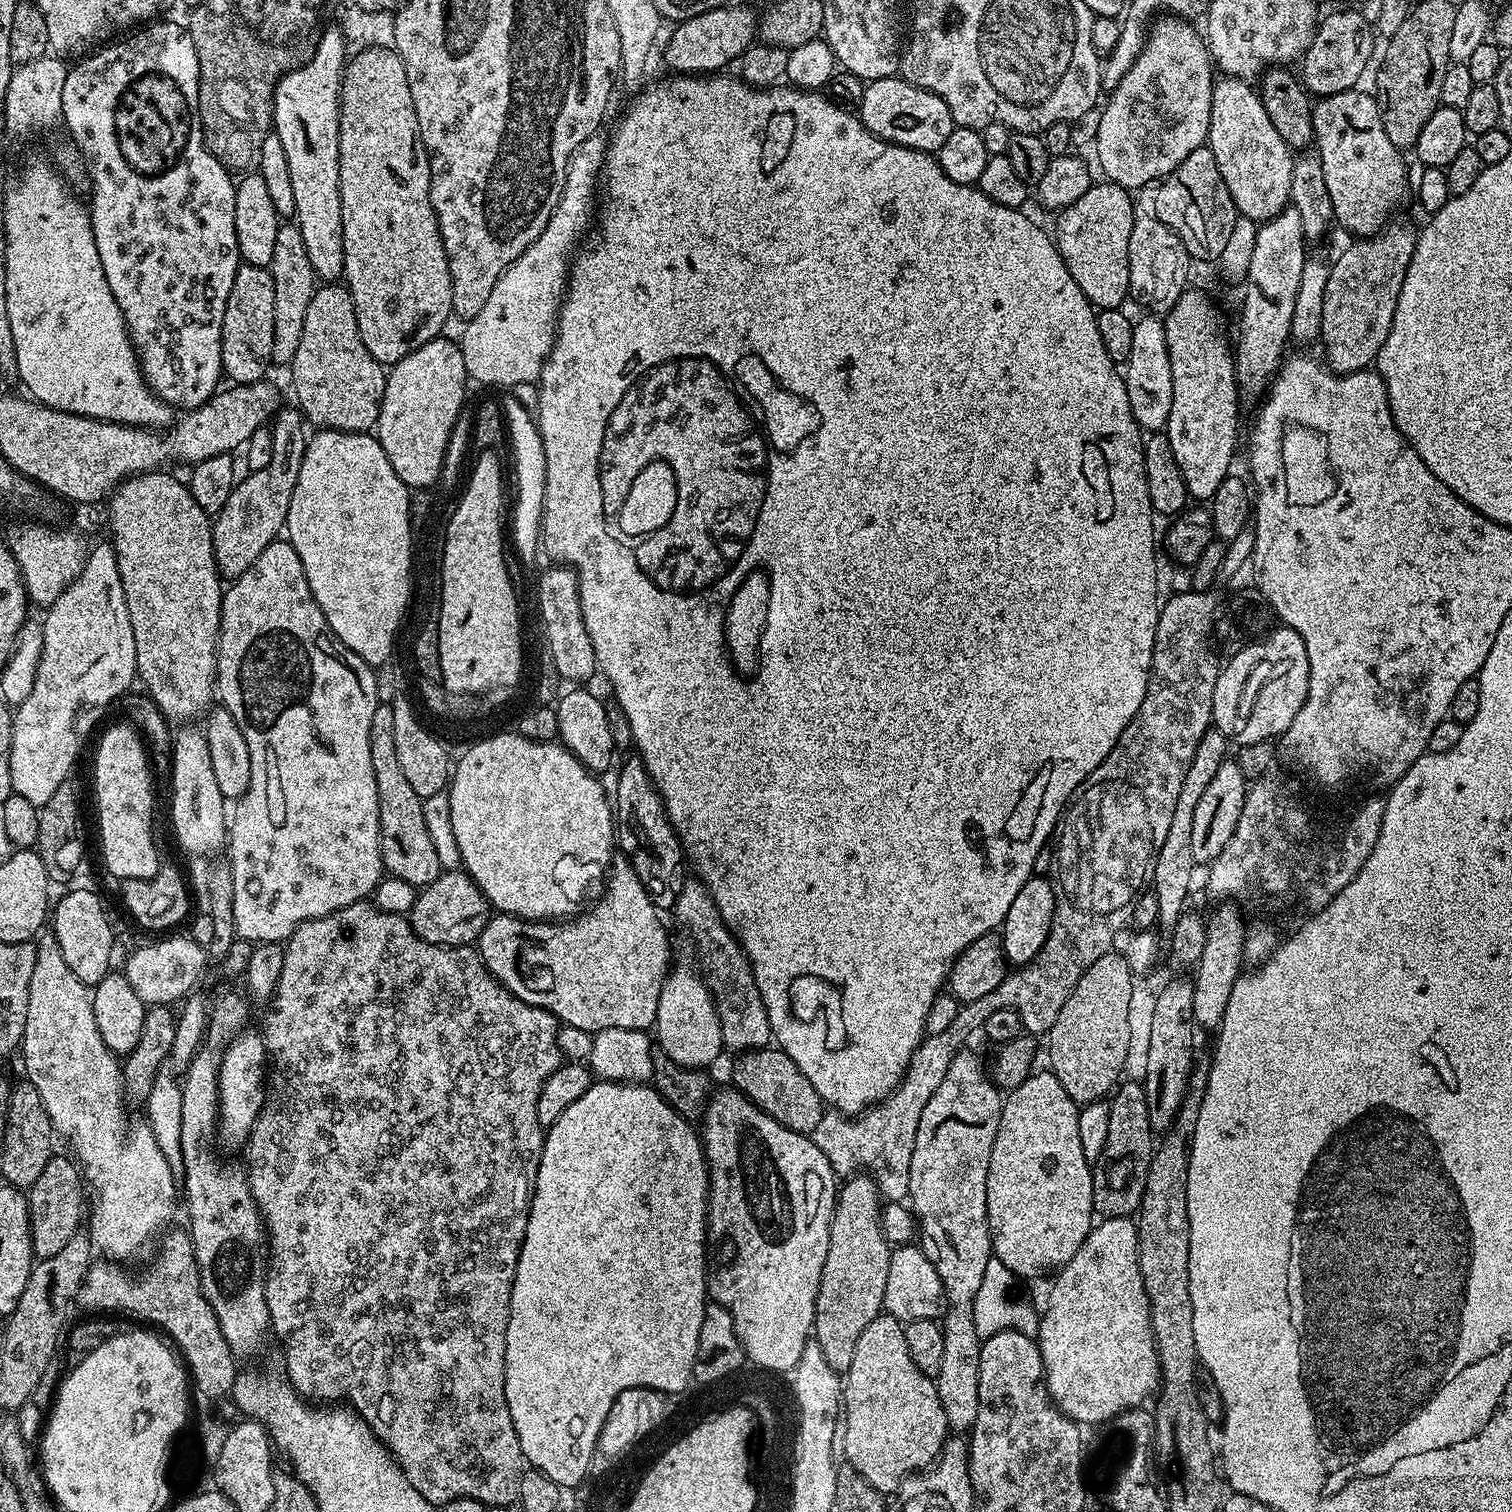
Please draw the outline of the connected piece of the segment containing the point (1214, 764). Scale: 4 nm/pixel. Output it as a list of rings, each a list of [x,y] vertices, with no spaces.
[[[1215,726],[1198,742],[1198,750],[1194,750],[1194,762],[1190,762],[1190,770],[1186,770],[1186,782],[1182,782],[1182,790],[1178,794],[1178,806],[1174,806],[1174,818],[1170,822],[1170,831],[1166,834],[1166,842],[1162,842],[1162,850],[1156,855],[1156,861],[1150,873],[1150,888],[1158,898],[1159,927],[1170,930],[1178,922],[1181,912],[1185,911],[1188,891],[1192,888],[1192,869],[1194,863],[1191,856],[1190,830],[1193,829],[1194,808],[1198,805],[1202,794],[1211,778],[1218,771],[1224,760],[1230,756],[1230,741]]]

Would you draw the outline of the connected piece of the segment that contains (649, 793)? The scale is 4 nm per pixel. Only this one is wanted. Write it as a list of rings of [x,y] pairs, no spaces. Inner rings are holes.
[[[629,755],[621,764],[624,765],[616,776],[616,796],[614,792],[616,848],[627,856],[630,866],[634,866],[634,874],[638,874],[657,908],[671,909],[676,903],[678,886],[686,879],[684,849],[666,814],[660,791],[652,784],[639,755]]]

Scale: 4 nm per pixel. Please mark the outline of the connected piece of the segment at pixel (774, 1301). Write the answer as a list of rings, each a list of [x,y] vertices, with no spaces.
[[[727,1086],[719,1092],[719,1090],[711,1093],[710,1099],[702,1113],[702,1121],[704,1120],[704,1128],[702,1127],[702,1143],[704,1146],[704,1157],[708,1160],[708,1244],[710,1245],[710,1252],[716,1255],[716,1269],[711,1269],[710,1279],[706,1284],[706,1292],[715,1303],[726,1306],[726,1310],[730,1310],[730,1318],[734,1318],[734,1326],[738,1338],[742,1342],[742,1346],[747,1346],[748,1350],[755,1356],[756,1360],[762,1364],[767,1364],[773,1368],[787,1368],[788,1365],[796,1360],[796,1357],[802,1358],[800,1347],[806,1347],[810,1343],[810,1337],[814,1332],[814,1325],[816,1323],[816,1299],[818,1298],[818,1286],[822,1282],[822,1266],[826,1266],[826,1250],[830,1250],[830,1226],[832,1225],[832,1211],[836,1209],[836,1197],[838,1195],[838,1176],[833,1172],[830,1162],[827,1161],[826,1155],[823,1154],[815,1142],[803,1132],[795,1132],[789,1128],[784,1128],[774,1118],[770,1118],[759,1108],[754,1106],[754,1102],[747,1100],[740,1091],[734,1086]]]

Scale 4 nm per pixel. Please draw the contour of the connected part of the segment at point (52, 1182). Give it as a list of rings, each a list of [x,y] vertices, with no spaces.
[[[52,1155],[50,1162],[46,1162],[46,1170],[38,1174],[38,1182],[34,1182],[26,1192],[30,1210],[32,1254],[37,1261],[49,1260],[61,1252],[66,1242],[70,1242],[70,1238],[81,1231],[86,1216],[86,1184],[81,1169],[65,1156]]]

